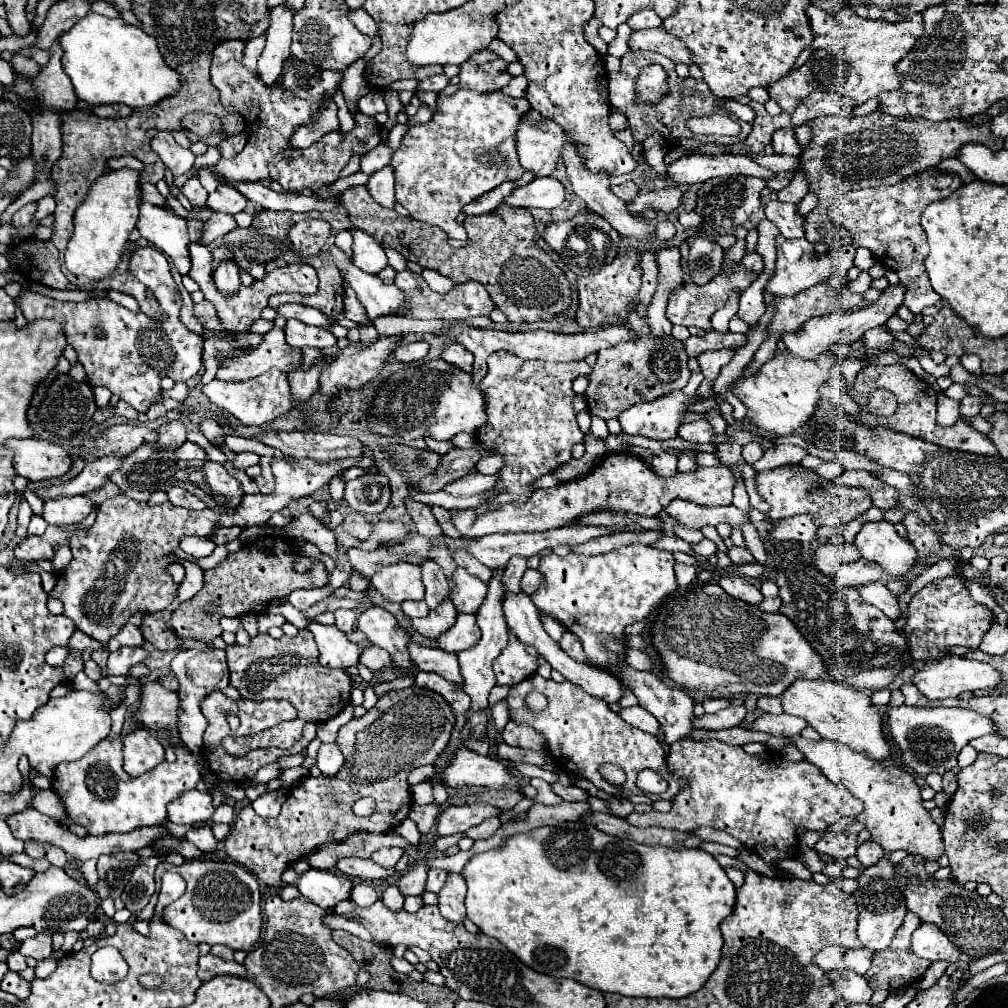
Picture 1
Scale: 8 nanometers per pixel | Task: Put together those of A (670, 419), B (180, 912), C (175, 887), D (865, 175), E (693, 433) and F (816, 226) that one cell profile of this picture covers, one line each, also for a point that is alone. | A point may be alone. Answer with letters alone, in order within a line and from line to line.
A
B
C
D F
E

